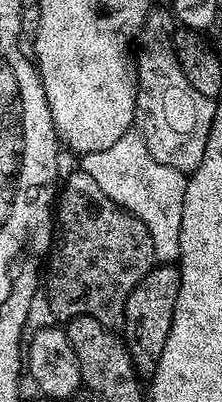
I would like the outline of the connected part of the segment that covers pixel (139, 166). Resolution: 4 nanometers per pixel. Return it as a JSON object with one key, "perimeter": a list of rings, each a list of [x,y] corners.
{"perimeter":[[[130,128],[123,136],[119,136],[119,140],[111,144],[111,148],[103,148],[103,152],[91,152],[84,155],[80,159],[79,166],[87,172],[87,176],[91,176],[91,180],[95,180],[95,184],[99,184],[99,188],[103,188],[103,192],[107,192],[107,196],[111,196],[111,200],[115,200],[115,204],[119,204],[127,212],[143,220],[143,224],[147,224],[147,232],[151,232],[153,257],[158,263],[173,264],[180,259],[179,228],[183,224],[186,175],[179,173],[175,168],[167,168],[167,164],[159,164],[159,160],[151,156],[143,136],[133,128]]]}

